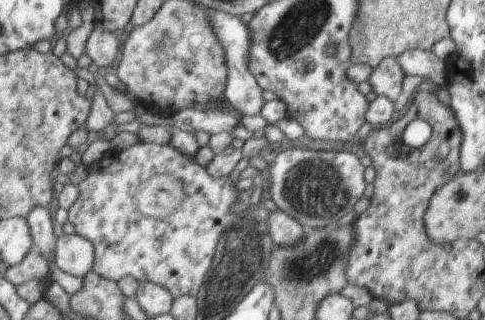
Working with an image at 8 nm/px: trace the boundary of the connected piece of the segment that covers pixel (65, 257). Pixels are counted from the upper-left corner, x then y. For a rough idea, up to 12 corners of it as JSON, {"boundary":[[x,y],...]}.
{"boundary":[[77,233],[57,239],[54,260],[83,278],[92,270],[94,246]]}

